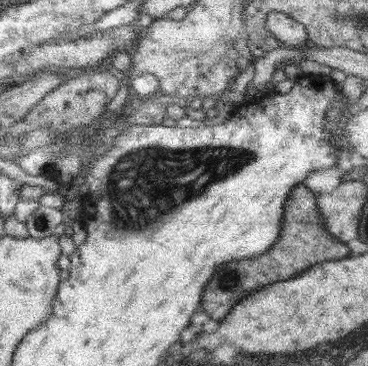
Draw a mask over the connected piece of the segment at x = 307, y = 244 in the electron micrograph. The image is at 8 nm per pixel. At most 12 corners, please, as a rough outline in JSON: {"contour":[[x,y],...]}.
{"contour":[[303,184],[284,205],[280,237],[250,261],[218,267],[202,310],[224,319],[250,291],[350,256]]}

